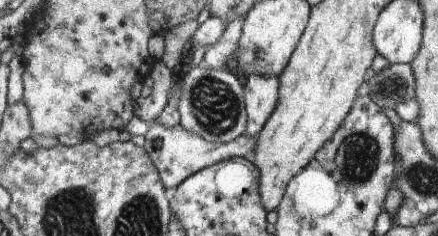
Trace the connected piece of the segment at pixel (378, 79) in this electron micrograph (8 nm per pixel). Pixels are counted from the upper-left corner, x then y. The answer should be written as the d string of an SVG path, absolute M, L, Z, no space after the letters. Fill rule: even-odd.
M388 64L369 79L365 88L379 107L394 109L398 103L417 99L416 81L412 64Z

